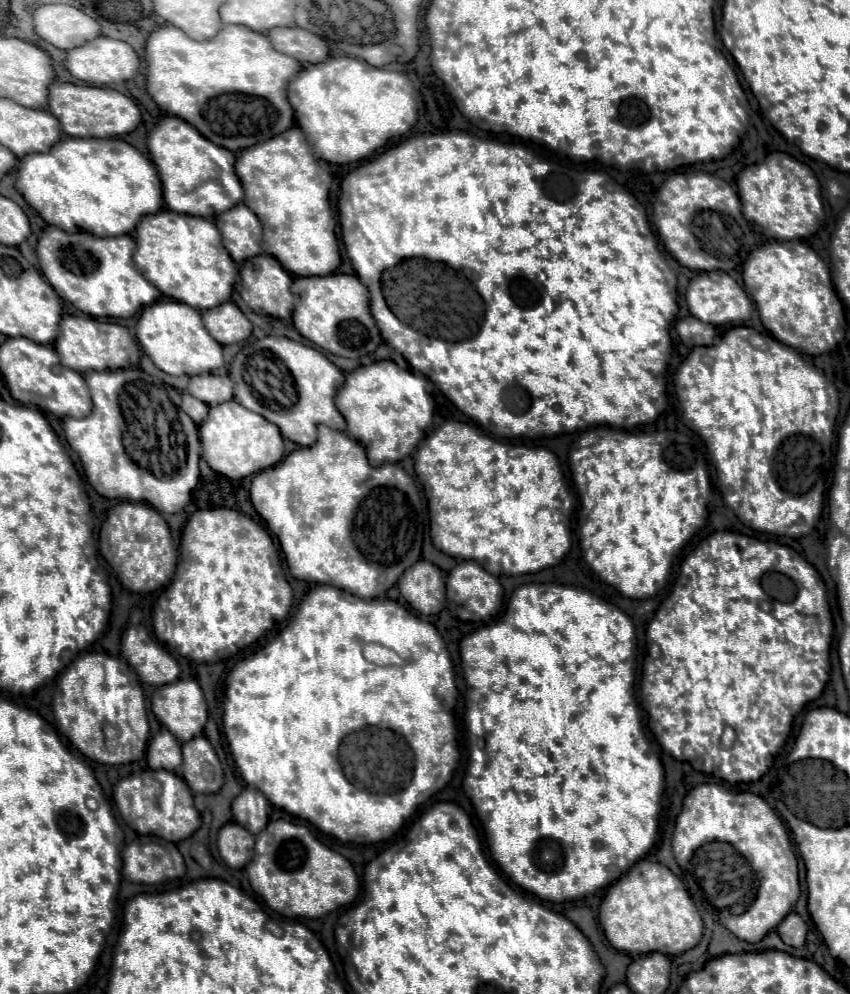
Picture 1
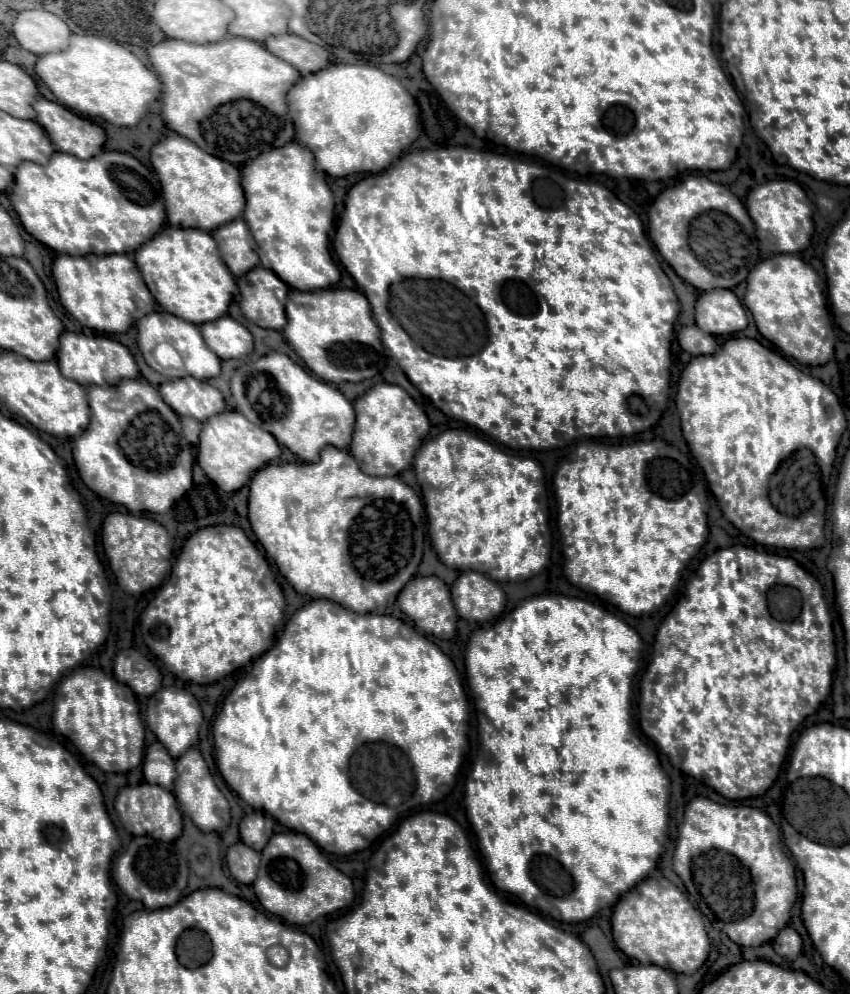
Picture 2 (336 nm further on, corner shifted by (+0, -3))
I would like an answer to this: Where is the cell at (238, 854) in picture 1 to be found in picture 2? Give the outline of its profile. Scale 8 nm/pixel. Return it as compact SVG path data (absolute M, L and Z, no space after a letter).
M239 841L227 849L227 867L239 883L251 885L257 879L259 853Z

